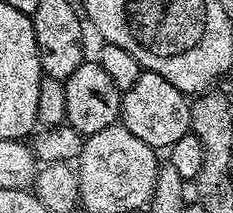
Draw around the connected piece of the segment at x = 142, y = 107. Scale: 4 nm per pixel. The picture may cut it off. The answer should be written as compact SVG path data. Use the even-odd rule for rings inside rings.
M140 71L137 82L122 93L119 115L129 134L141 138L141 142L156 150L170 150L177 138L185 138L185 134L191 131L191 100L188 93L177 90L173 82L165 82L161 74Z

